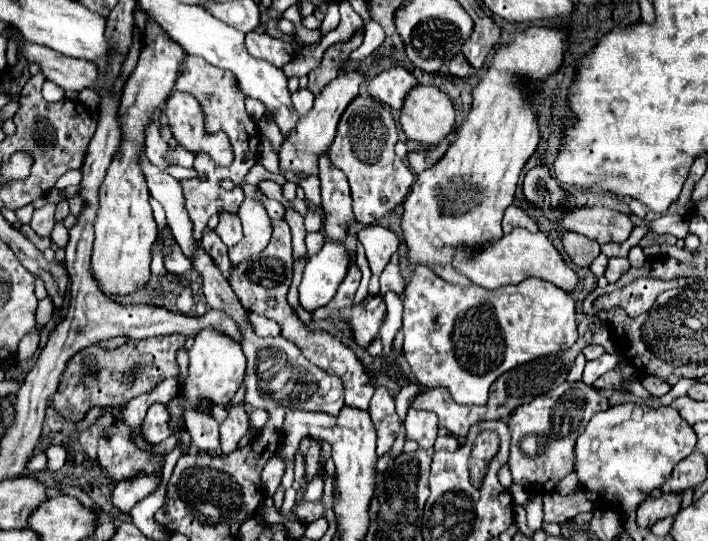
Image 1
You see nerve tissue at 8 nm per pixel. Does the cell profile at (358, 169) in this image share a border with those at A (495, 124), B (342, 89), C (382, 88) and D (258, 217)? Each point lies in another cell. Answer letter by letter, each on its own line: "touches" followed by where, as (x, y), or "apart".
A: touches (408, 192)
B: touches (338, 122)
C: touches (376, 100)
D: apart

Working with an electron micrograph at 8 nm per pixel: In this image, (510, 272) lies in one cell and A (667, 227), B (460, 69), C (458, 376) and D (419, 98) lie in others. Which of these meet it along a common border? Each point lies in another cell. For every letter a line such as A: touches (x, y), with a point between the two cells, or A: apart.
A: apart
B: apart
C: touches (520, 282)
D: apart

